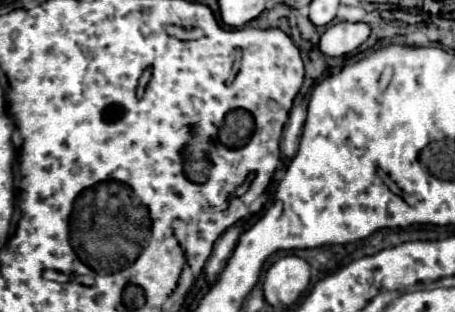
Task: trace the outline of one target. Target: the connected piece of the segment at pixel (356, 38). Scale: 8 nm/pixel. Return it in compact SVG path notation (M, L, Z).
M337 23L331 25L319 41L319 49L329 57L341 57L355 51L371 35L367 23Z

